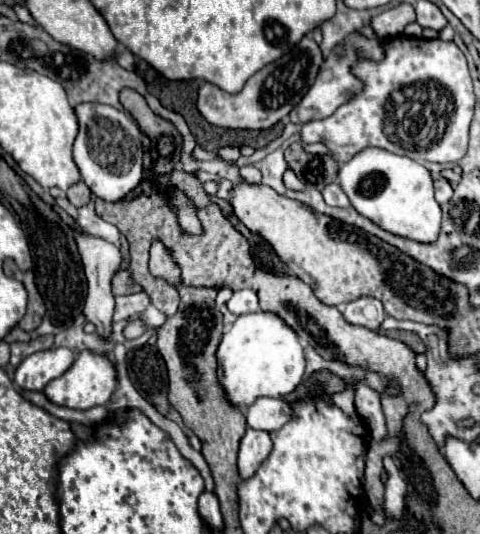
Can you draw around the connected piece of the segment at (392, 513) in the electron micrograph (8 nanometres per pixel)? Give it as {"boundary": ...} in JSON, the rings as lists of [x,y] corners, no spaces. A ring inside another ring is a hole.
{"boundary":[[[393,456],[383,458],[383,468],[385,468],[385,516],[389,518],[401,518],[403,506],[405,506],[405,480],[393,460]]]}

